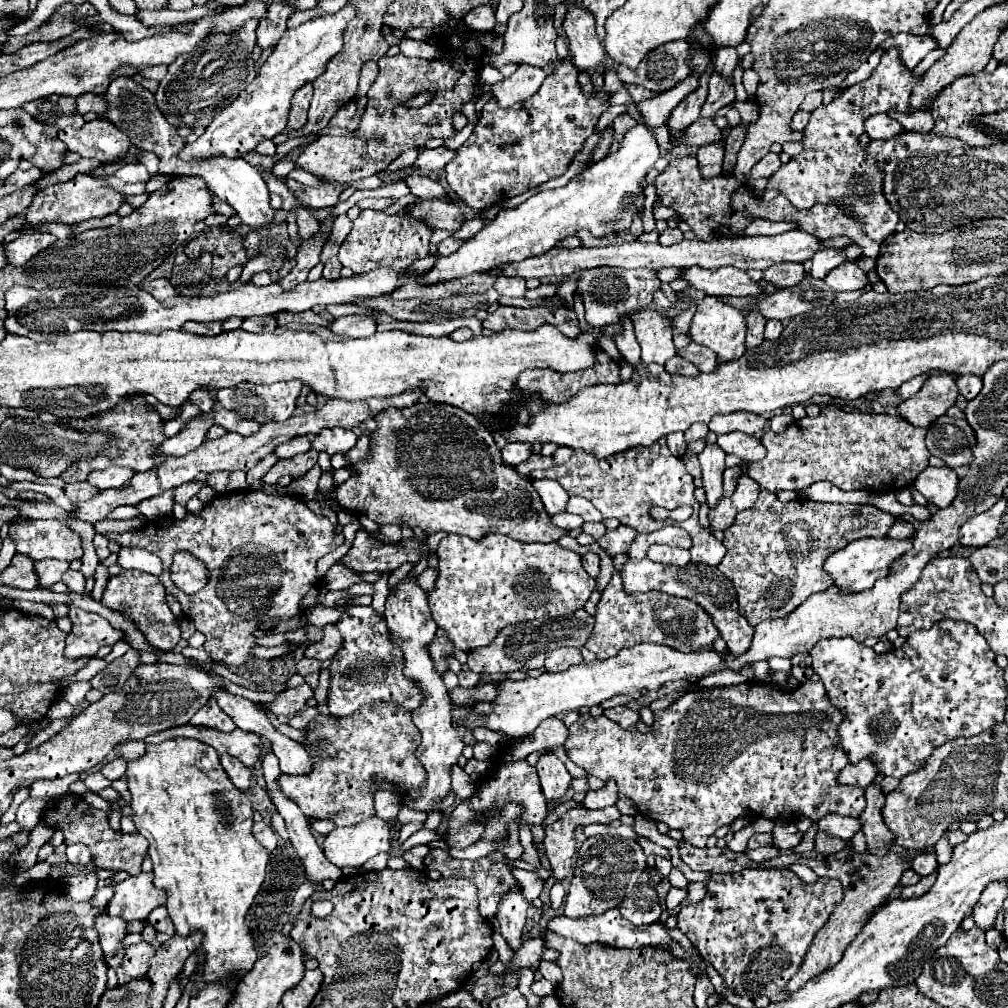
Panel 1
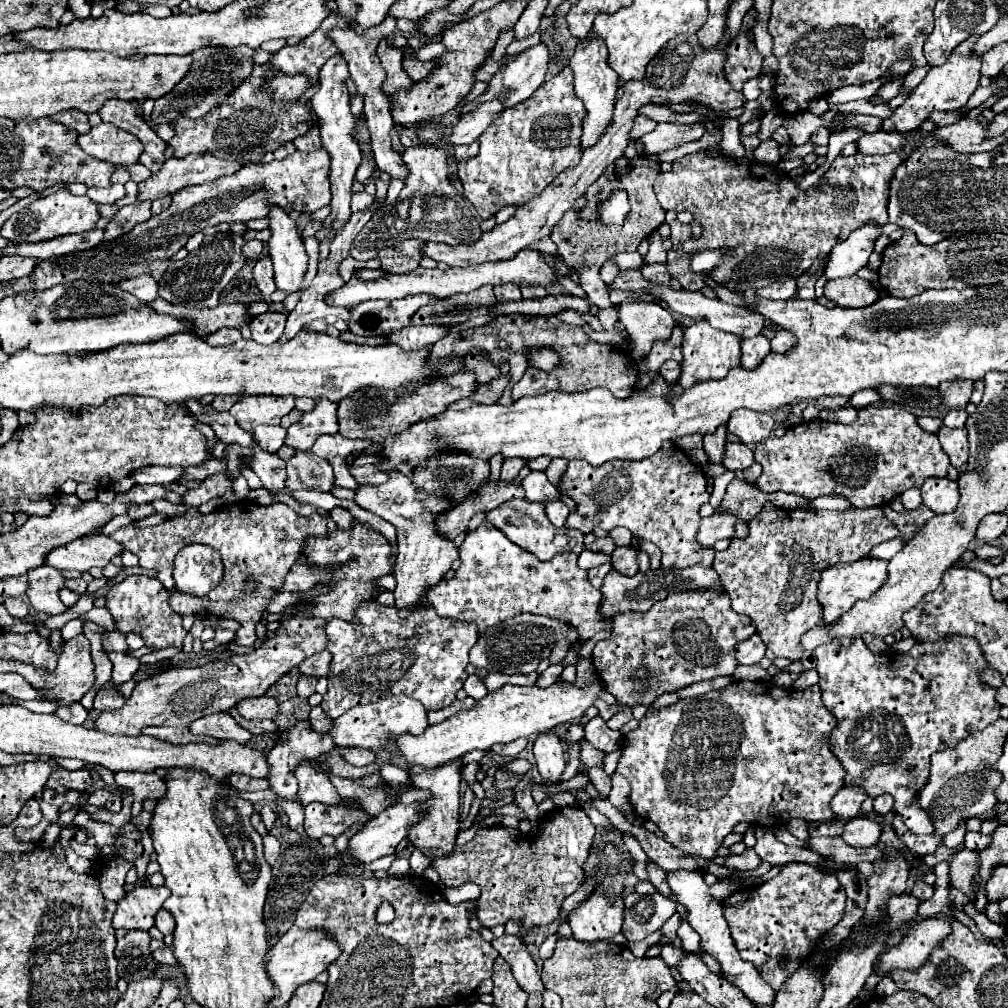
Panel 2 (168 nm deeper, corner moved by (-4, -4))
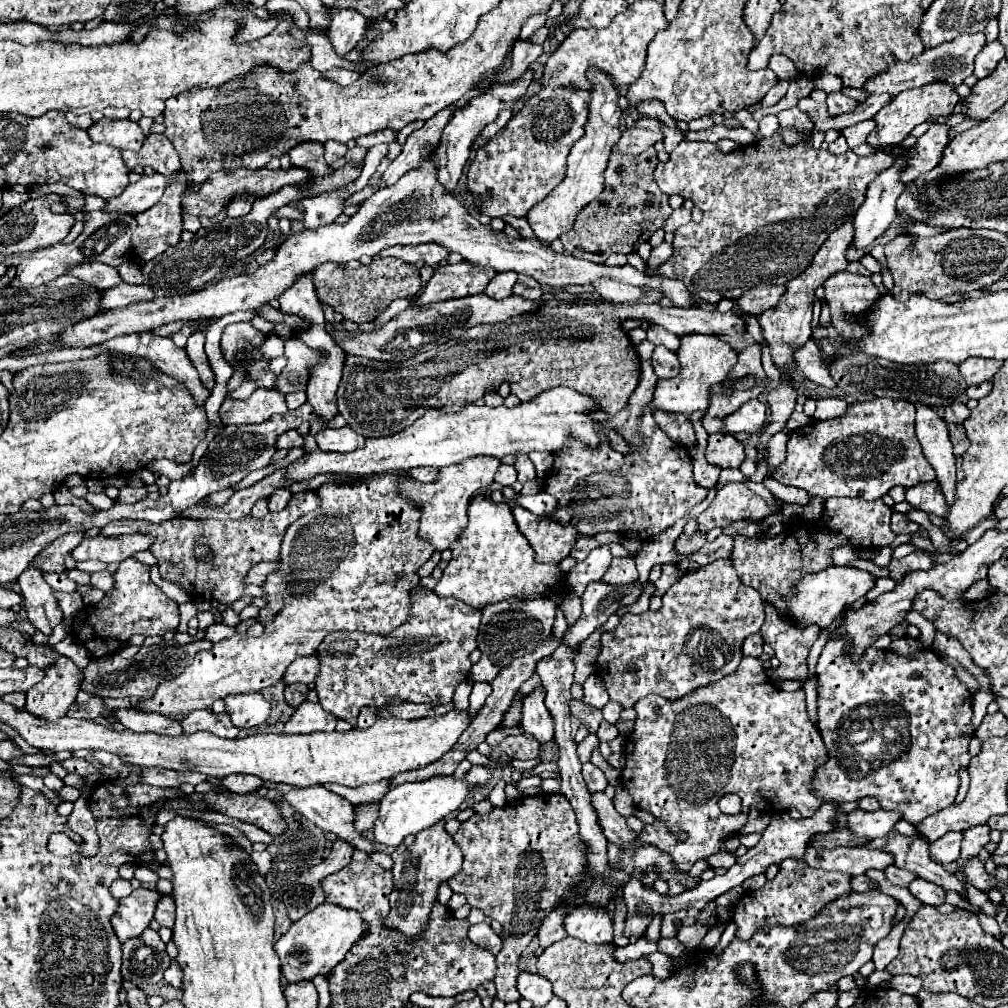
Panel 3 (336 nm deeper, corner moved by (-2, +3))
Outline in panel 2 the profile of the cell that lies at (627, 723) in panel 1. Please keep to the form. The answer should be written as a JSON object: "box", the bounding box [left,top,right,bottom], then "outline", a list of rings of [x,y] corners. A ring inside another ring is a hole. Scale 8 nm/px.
{"box":[606,708,632,730],"outline":[[[624,708],[624,710],[616,712],[606,724],[608,724],[610,730],[620,730],[628,720],[632,720],[632,710],[630,710],[630,708]]]}

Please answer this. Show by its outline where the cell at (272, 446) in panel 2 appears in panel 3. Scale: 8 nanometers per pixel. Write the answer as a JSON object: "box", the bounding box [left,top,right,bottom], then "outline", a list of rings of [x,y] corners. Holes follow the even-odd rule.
{"box":[276,429,304,449],"outline":[[[290,429],[276,439],[276,449],[292,449],[292,447],[302,447],[302,445],[304,445],[304,439],[298,435],[296,429]]]}

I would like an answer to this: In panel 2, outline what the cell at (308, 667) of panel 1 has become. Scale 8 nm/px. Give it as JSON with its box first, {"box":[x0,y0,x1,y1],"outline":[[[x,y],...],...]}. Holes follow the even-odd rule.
{"box":[298,678,316,698],"outline":[[[300,678],[298,680],[298,696],[300,698],[308,698],[314,694],[314,686],[316,686],[316,678]]]}

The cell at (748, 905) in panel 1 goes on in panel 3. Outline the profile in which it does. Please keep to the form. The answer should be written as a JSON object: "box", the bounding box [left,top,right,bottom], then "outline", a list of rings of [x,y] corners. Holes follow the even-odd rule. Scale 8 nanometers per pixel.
{"box":[730,859,852,941],"outline":[[[784,859],[780,863],[780,869],[774,879],[766,881],[766,885],[756,891],[746,891],[740,897],[740,901],[732,907],[730,921],[736,925],[736,937],[746,941],[756,931],[760,931],[762,927],[768,927],[768,925],[794,927],[794,925],[806,923],[814,915],[818,915],[820,909],[834,903],[838,897],[850,895],[852,893],[850,881],[852,881],[852,877],[846,873],[812,869],[804,861]]]}

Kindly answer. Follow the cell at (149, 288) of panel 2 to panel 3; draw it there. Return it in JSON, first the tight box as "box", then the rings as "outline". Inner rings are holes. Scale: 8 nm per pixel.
{"box":[68,263,122,289],"outline":[[[84,263],[84,265],[72,267],[68,273],[82,279],[84,283],[90,283],[92,287],[100,287],[100,289],[110,289],[110,287],[122,283],[118,269],[112,265],[106,265],[106,263]]]}

